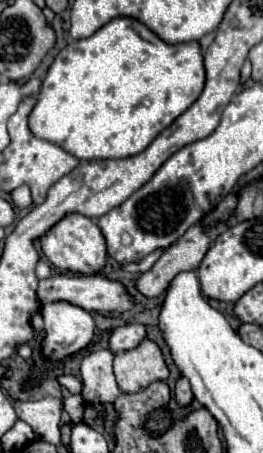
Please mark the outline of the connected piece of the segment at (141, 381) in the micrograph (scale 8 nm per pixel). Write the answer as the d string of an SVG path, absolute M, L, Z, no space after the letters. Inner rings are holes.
M144 339L142 345L130 351L122 351L114 359L114 375L120 391L138 393L154 381L166 381L170 371L164 363L160 347Z

